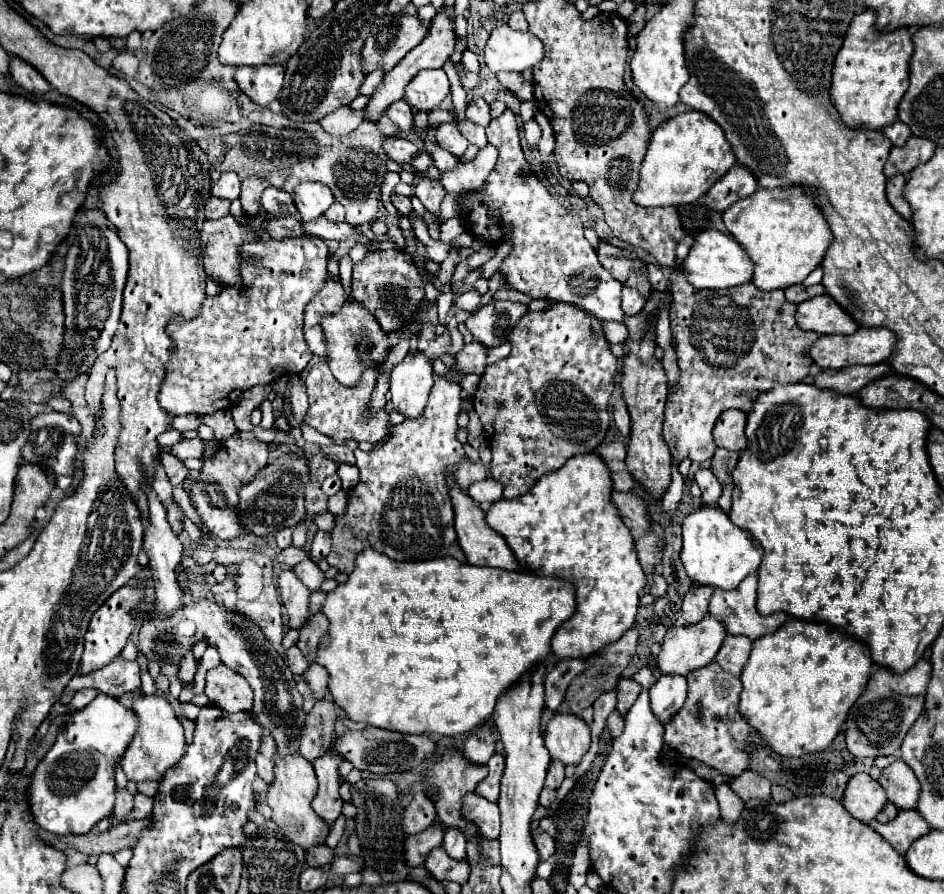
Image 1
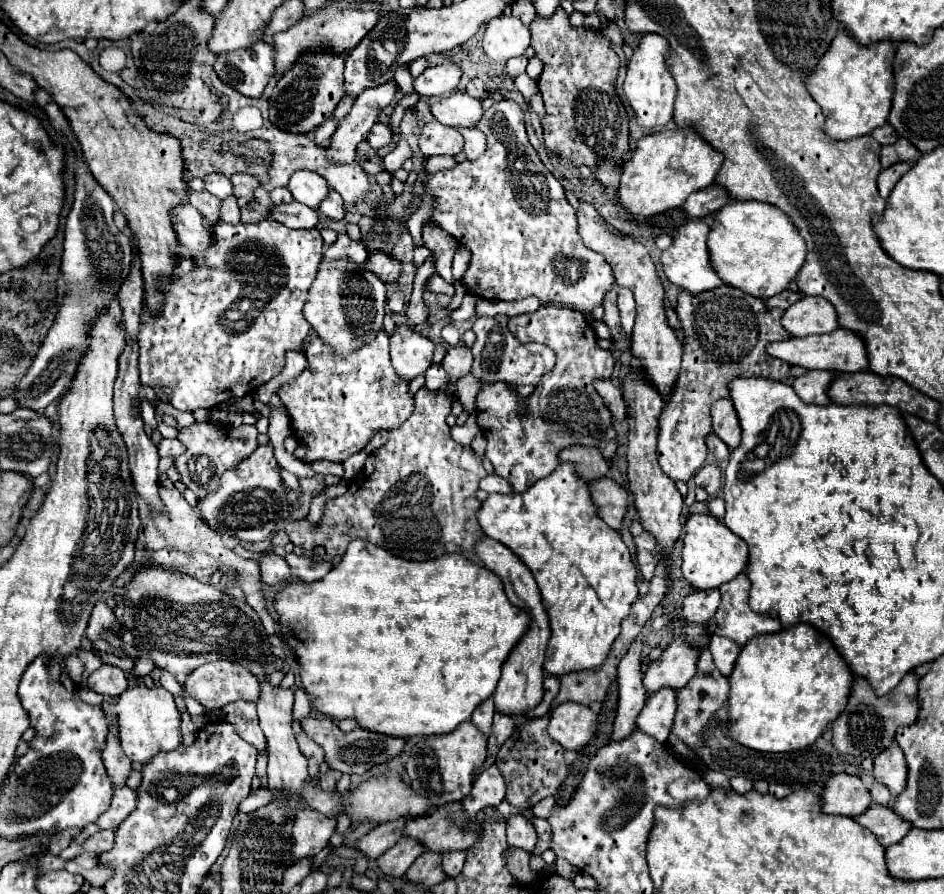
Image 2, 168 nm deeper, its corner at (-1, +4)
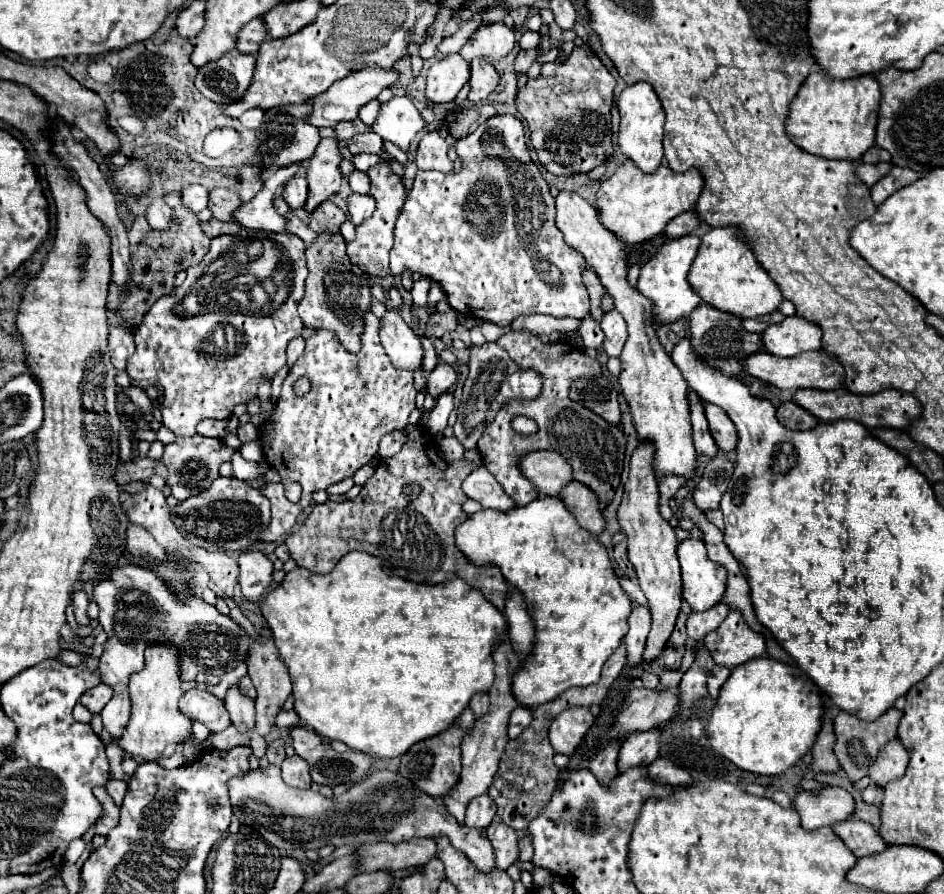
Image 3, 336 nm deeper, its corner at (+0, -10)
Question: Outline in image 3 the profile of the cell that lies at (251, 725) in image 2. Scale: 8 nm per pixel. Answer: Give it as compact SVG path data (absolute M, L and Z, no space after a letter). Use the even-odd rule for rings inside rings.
M233 685L227 695L225 695L225 707L229 711L231 723L239 729L239 731L251 731L255 727L255 707L253 707L253 699L247 699L241 691L239 685Z

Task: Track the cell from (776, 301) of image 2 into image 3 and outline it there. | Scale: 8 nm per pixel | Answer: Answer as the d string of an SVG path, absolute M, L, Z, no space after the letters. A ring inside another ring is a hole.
M773 313L773 315L767 315L767 317L759 317L759 319L745 319L743 321L743 329L751 331L751 333L761 333L765 331L771 323L779 323L783 319L781 313Z

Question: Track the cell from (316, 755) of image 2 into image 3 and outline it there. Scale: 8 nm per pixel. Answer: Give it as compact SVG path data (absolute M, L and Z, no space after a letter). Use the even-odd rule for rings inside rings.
M293 755L293 757L287 757L281 765L281 773L283 773L283 781L291 787L297 787L297 789L309 789L311 787L311 777L309 777L309 767L307 763Z

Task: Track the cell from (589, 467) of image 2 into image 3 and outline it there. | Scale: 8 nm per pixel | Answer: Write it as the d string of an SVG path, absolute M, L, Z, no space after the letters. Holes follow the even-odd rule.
M531 451L519 459L519 469L533 483L539 497L555 497L573 479L571 465L555 451Z

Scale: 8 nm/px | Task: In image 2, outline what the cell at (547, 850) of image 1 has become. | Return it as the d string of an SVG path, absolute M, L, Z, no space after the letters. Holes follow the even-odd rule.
M514 815L514 817L508 819L506 835L508 835L508 845L520 847L528 853L532 853L536 843L538 843L538 833L536 833L532 821L528 821L522 815Z

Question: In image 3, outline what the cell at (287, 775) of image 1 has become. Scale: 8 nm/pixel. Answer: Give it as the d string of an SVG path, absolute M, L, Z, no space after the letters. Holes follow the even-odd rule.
M261 627L259 639L251 641L249 655L247 655L247 671L249 671L251 681L257 687L257 699L255 699L257 723L255 723L255 729L259 735L267 735L275 725L275 715L281 711L281 705L285 703L285 699L291 695L291 677L289 677L289 671L287 671L283 659L279 659L279 651L275 647L275 641L273 641L269 627Z

